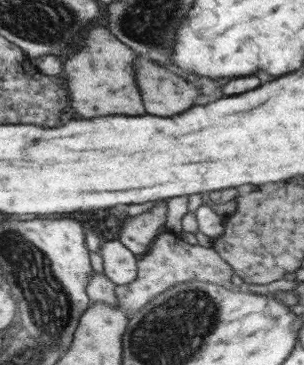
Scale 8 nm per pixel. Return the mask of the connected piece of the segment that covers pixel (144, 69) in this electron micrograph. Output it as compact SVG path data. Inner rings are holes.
M134 59L132 62L134 78L145 112L157 116L173 116L187 110L199 96L197 88L179 76L165 72L154 61Z

